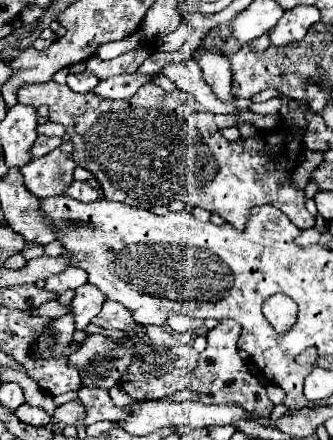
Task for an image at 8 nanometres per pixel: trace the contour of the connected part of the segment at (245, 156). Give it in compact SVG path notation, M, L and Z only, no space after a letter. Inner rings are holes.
M47 81L21 87L19 101L27 105L49 107L49 121L57 121L67 127L67 135L75 145L73 159L95 175L109 201L151 209L153 205L169 205L173 199L181 199L189 207L203 207L221 215L235 229L243 229L251 207L273 205L279 207L301 229L315 225L315 217L305 209L305 189L293 185L293 171L299 163L303 135L307 131L305 113L311 111L309 103L305 101L291 99L287 103L289 115L281 119L281 123L287 123L287 127L281 125L273 131L260 132L260 136L240 138L236 142L223 139L219 127L213 121L213 113L203 109L203 105L197 103L191 93L181 89L165 93L157 85L143 85L129 99L101 99L93 91L75 93L66 84L57 85L55 81ZM295 127L299 127L301 133L295 133Z

